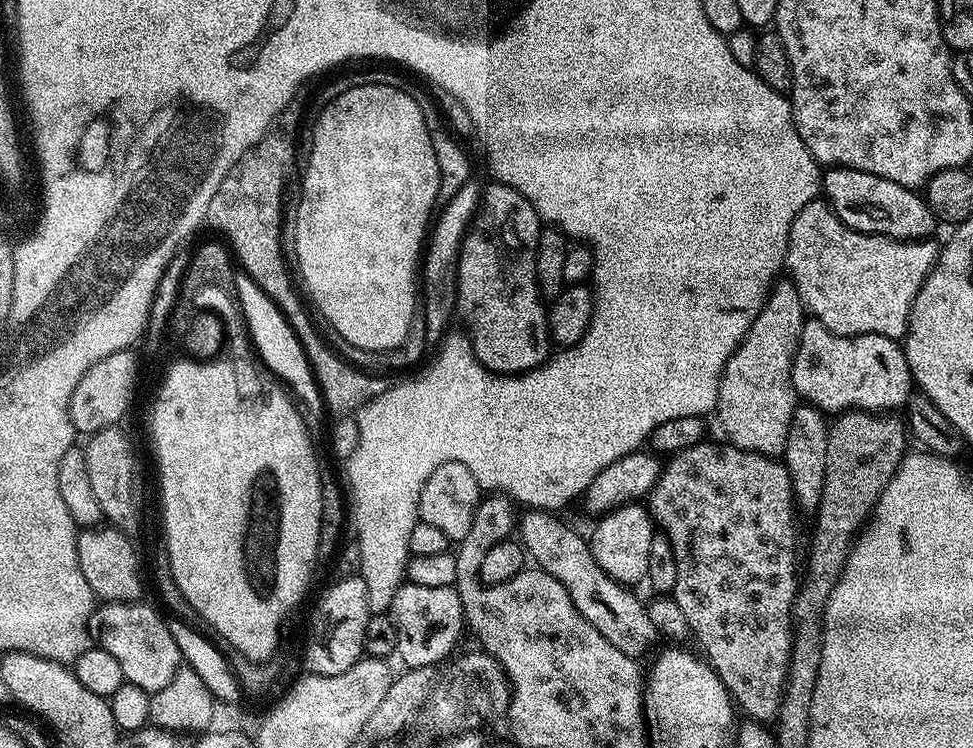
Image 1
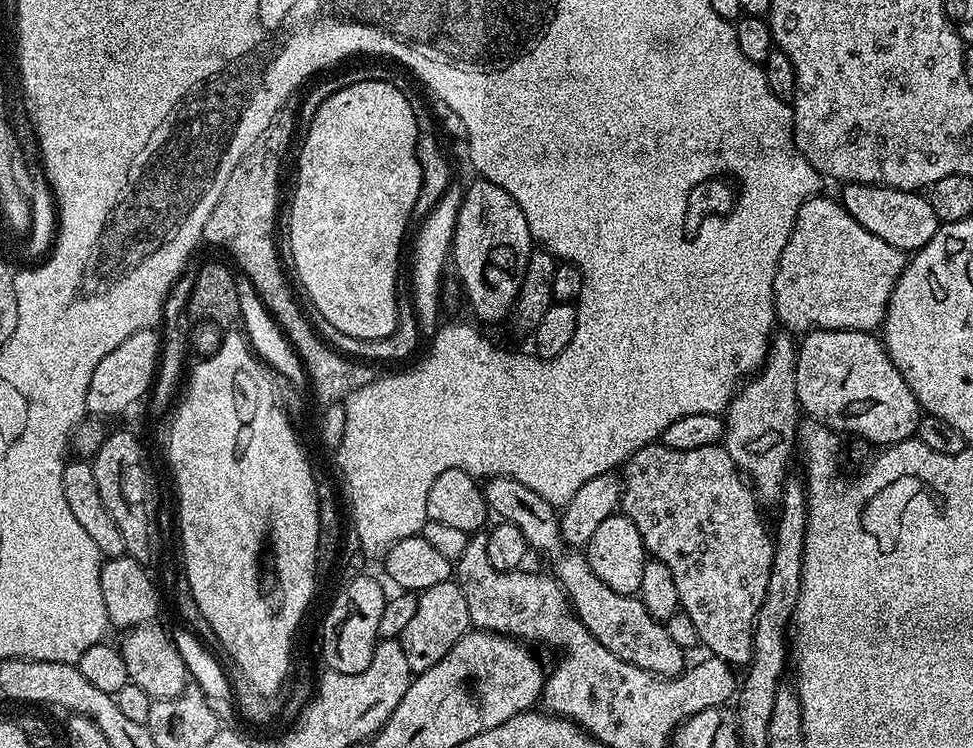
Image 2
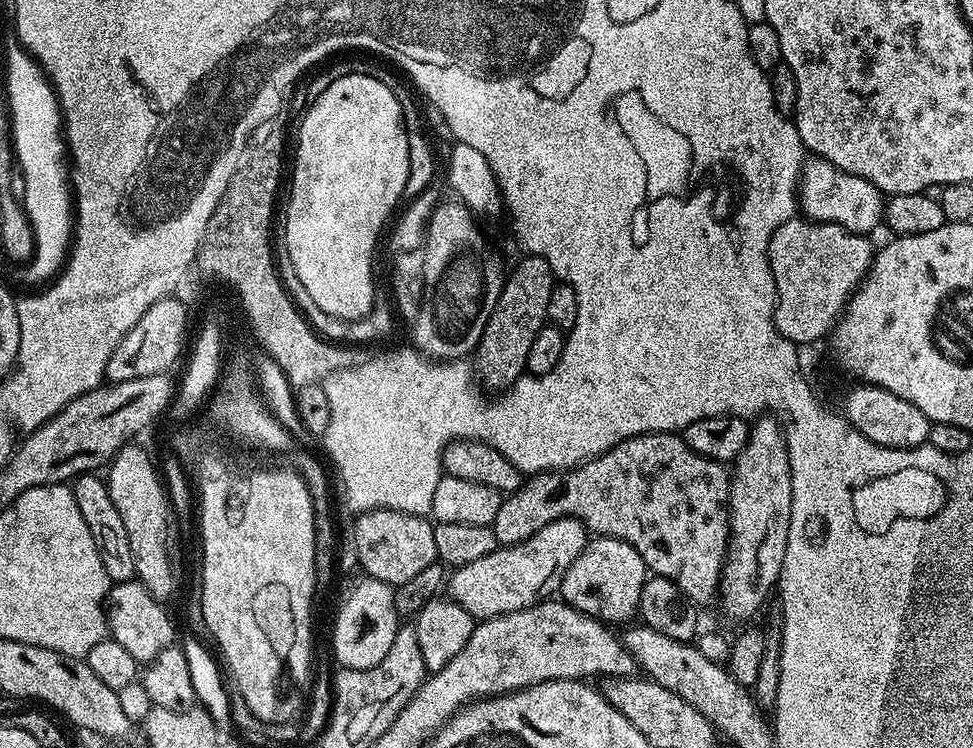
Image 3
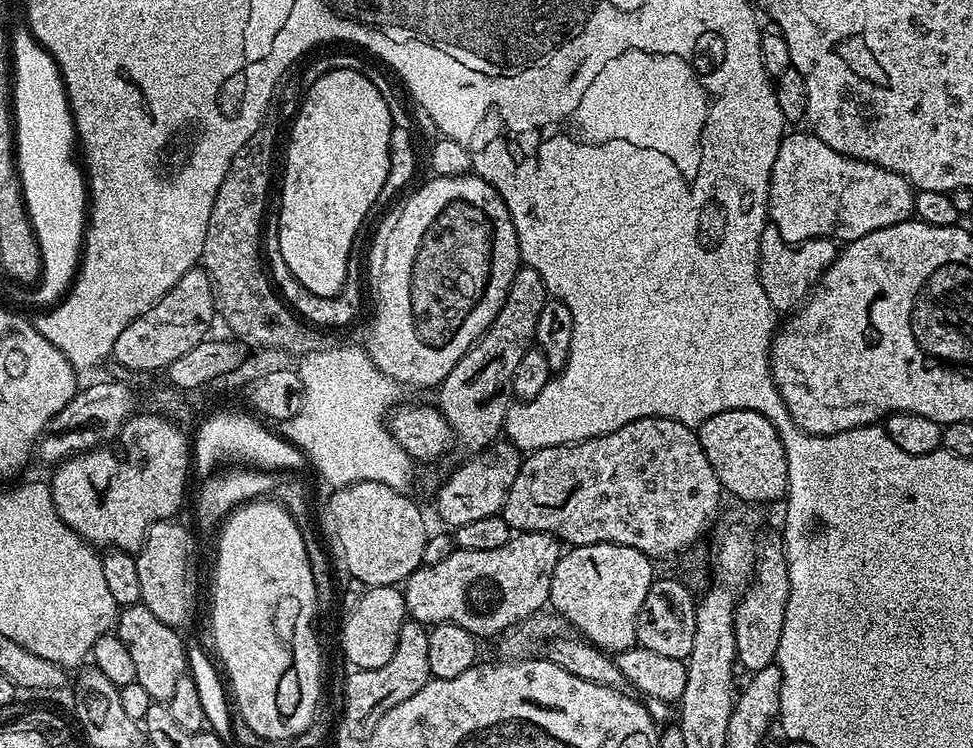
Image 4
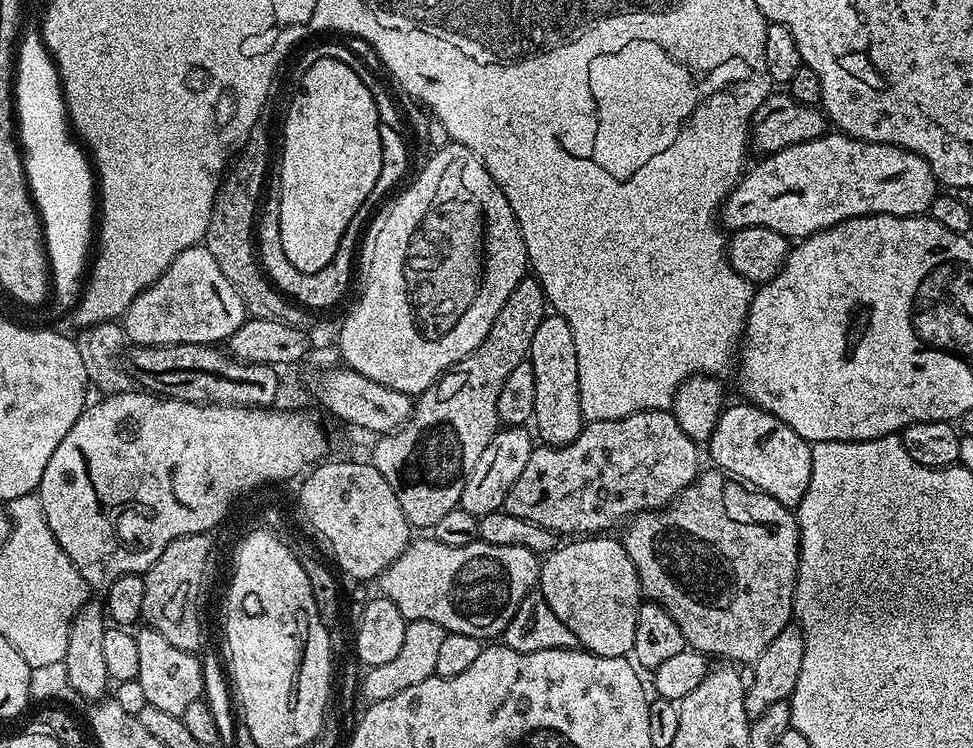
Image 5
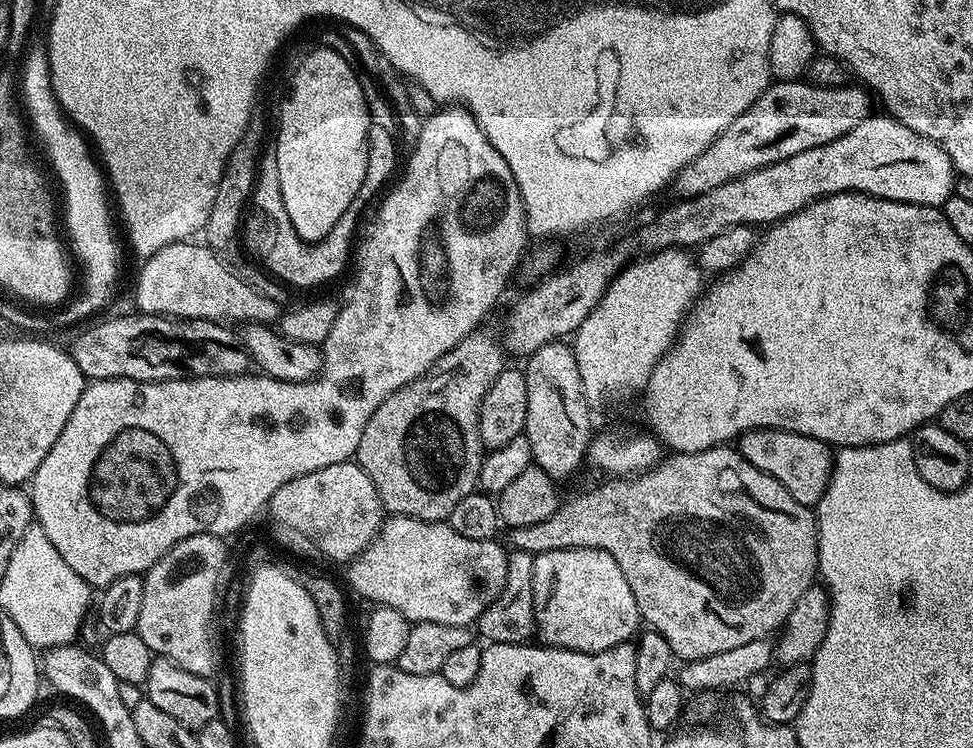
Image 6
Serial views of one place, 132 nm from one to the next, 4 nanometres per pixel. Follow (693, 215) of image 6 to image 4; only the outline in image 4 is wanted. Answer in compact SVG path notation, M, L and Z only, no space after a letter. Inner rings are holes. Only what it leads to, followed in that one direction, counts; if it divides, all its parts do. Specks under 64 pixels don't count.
M800 130L789 131L778 146L768 191L768 219L787 244L800 244L819 236L847 242L913 219L916 192L902 174L838 154L838 150L830 150L811 131L796 131Z

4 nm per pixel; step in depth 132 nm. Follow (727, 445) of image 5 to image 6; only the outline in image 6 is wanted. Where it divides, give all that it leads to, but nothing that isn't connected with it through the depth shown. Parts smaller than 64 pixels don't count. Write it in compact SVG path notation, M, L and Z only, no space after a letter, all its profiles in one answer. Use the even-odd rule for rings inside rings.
M755 428L743 432L738 438L738 451L750 466L758 466L762 474L770 474L770 478L778 478L790 495L803 504L815 506L822 498L826 486L832 477L833 449L818 438L810 438L806 434L794 434L790 430L774 430L773 428Z

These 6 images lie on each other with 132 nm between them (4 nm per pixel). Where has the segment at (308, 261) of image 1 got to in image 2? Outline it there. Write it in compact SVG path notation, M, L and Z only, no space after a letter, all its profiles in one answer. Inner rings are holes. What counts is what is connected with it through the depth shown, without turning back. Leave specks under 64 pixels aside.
M360 80L357 84L348 84L345 88L329 91L324 108L320 108L320 116L316 116L316 124L312 124L312 132L308 136L308 148L302 149L302 171L300 171L300 192L294 197L294 214L286 219L288 226L288 244L292 247L292 264L296 267L296 276L304 287L306 295L312 299L316 316L326 318L334 330L342 330L342 334L350 334L350 338L363 340L381 340L397 331L400 310L396 300L396 271L400 268L400 247L404 244L404 235L408 232L408 224L412 220L414 202L418 202L418 192L422 190L422 166L416 153L418 135L418 117L408 101L408 92L388 80Z

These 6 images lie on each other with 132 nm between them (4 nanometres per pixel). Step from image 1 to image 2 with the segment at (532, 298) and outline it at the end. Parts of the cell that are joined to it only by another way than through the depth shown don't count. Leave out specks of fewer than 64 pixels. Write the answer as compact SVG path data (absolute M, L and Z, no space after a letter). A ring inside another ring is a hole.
M476 178L472 185L464 189L464 200L457 211L457 224L453 234L451 248L451 263L456 263L456 272L460 275L460 284L464 287L464 296L472 307L472 312L480 320L509 319L510 313L516 307L516 299L526 274L526 266L530 262L530 254L534 251L534 241L530 234L530 226L526 226L526 214L494 182L483 178Z

